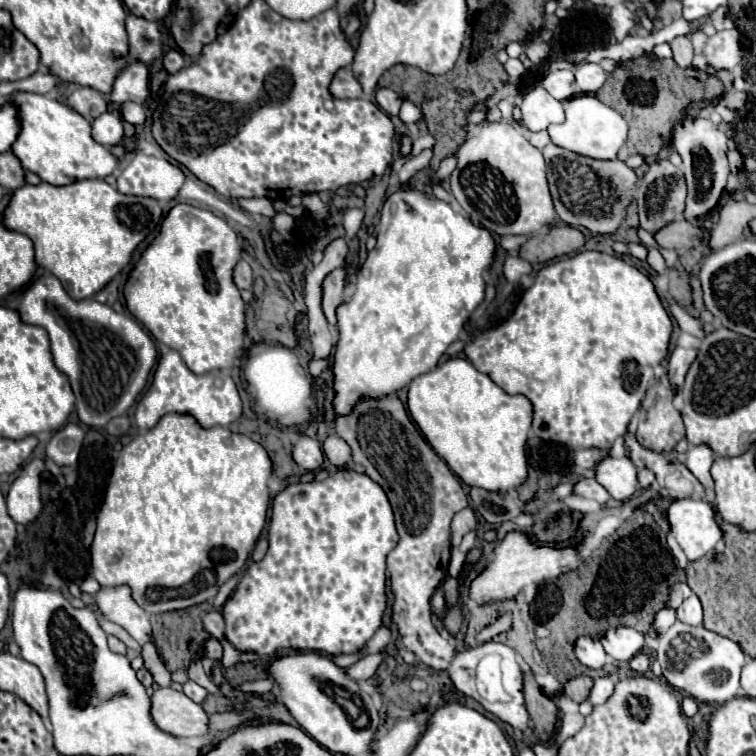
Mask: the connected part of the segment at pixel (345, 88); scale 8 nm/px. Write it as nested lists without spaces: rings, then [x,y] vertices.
[[[344,66],[334,74],[334,78],[330,82],[330,94],[334,98],[342,98],[342,100],[344,98],[362,98],[362,94],[364,94],[362,86],[354,78],[350,66]]]

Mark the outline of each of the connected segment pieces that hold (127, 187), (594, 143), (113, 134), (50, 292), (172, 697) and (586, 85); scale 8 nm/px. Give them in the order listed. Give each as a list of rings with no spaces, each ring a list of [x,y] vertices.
[[[138,152],[116,178],[116,188],[128,196],[144,196],[158,202],[170,202],[176,198],[184,180],[186,176],[178,166],[170,164],[168,160]]]
[[[582,94],[576,98],[568,98],[564,102],[564,112],[566,112],[566,118],[562,124],[548,126],[550,140],[556,146],[562,146],[566,150],[572,150],[576,154],[596,158],[596,160],[614,160],[616,158],[618,150],[622,148],[622,144],[626,142],[626,136],[628,136],[628,124],[616,110],[602,104],[592,94]]]
[[[104,112],[92,122],[92,138],[102,146],[114,146],[122,140],[122,120],[116,112]]]
[[[44,274],[36,278],[20,296],[18,314],[28,324],[42,326],[50,334],[50,346],[52,356],[56,362],[56,368],[68,376],[72,392],[76,396],[76,412],[80,422],[84,422],[90,428],[104,428],[112,418],[122,416],[128,412],[128,408],[136,402],[138,394],[144,390],[148,374],[152,366],[156,364],[156,348],[152,338],[144,332],[144,328],[132,318],[130,314],[118,314],[108,304],[100,304],[94,298],[84,298],[80,302],[72,300],[66,290],[62,288],[60,280],[52,274]]]
[[[156,688],[150,696],[152,720],[156,726],[172,736],[206,736],[208,716],[200,704],[192,702],[182,692],[172,688]]]
[[[584,64],[576,70],[576,86],[580,92],[598,92],[604,86],[606,78],[608,74],[598,64]]]

